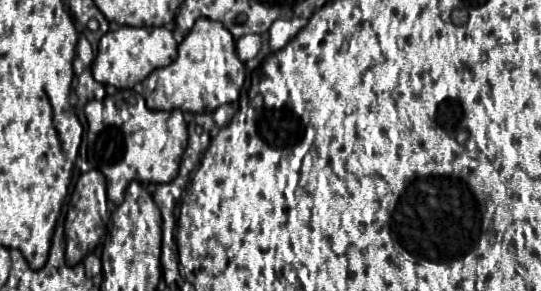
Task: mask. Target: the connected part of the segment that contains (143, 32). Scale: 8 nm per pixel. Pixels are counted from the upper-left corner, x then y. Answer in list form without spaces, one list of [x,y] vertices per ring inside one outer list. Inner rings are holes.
[[[119,27],[99,41],[99,53],[93,61],[93,77],[103,85],[131,89],[153,69],[167,67],[177,57],[177,41],[167,27]]]

